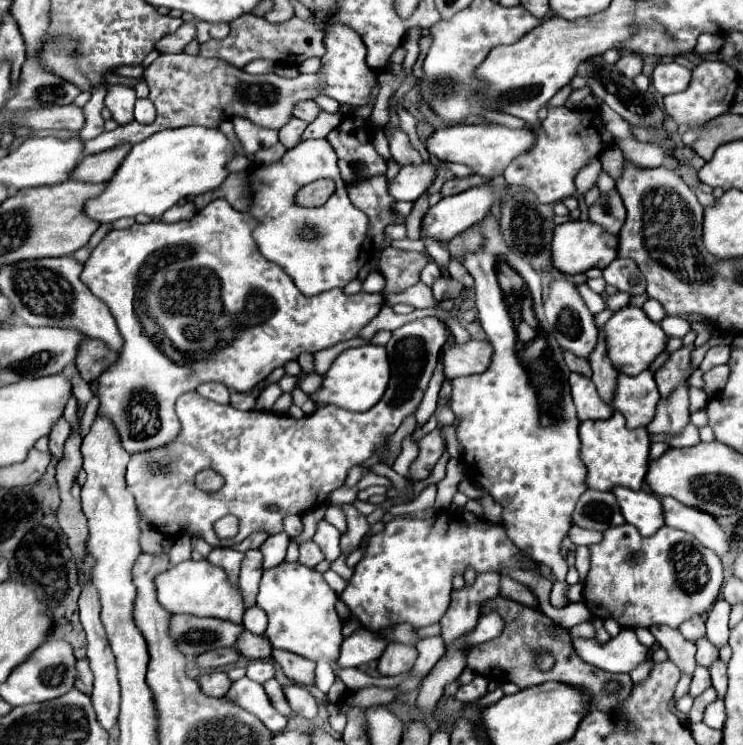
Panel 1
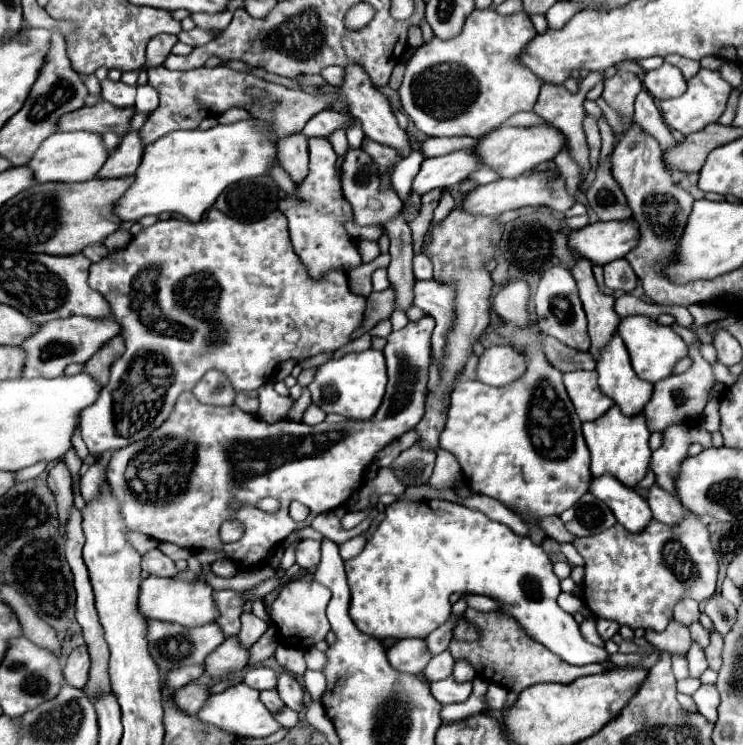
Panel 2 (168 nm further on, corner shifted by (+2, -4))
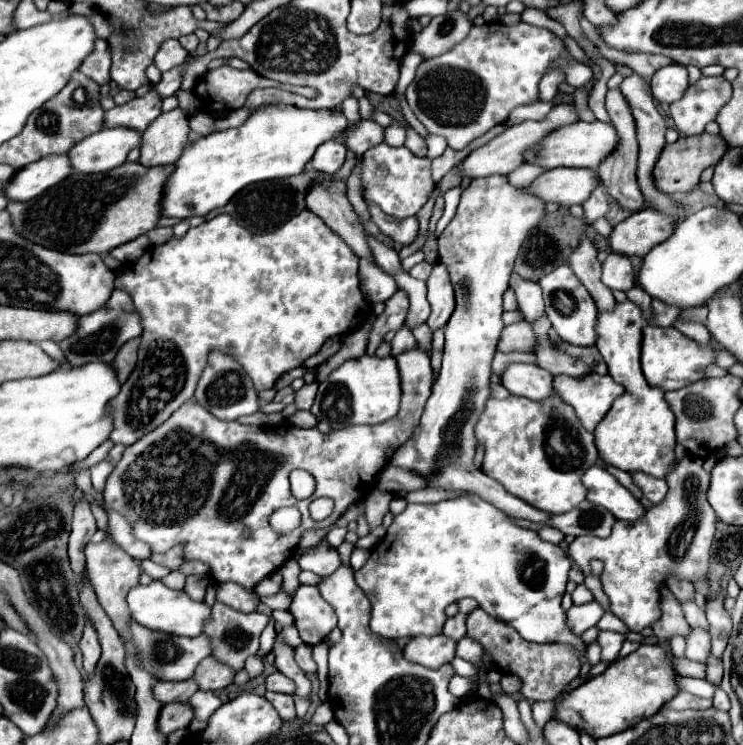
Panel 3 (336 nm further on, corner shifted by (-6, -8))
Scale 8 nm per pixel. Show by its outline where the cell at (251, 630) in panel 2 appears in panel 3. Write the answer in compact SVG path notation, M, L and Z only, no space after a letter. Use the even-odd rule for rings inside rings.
M251 655L251 657L247 657L247 661L245 661L245 669L249 671L249 677L255 679L255 677L263 671L263 659L261 659L259 655Z

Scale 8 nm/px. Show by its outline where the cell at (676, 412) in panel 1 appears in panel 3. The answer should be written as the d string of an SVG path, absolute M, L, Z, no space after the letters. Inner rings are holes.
M685 455L675 461L665 481L669 485L667 497L663 503L653 505L643 519L635 523L617 521L609 537L583 535L569 545L571 559L585 575L591 573L589 565L593 559L603 563L599 579L609 597L609 611L637 633L661 619L661 589L667 577L709 585L711 543L717 517L705 499L709 473L703 469L703 459Z

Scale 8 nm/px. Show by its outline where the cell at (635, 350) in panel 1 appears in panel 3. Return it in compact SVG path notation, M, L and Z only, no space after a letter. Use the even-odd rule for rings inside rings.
M643 327L643 343L641 343L641 369L651 387L659 387L663 391L681 389L693 381L703 379L703 369L715 361L715 349L701 349L693 339L685 337L675 327Z

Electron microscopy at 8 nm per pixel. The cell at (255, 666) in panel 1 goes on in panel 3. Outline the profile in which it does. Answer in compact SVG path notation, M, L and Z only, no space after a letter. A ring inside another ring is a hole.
M275 671L267 677L265 687L267 687L267 691L275 691L275 693L293 693L295 691L295 683L279 671Z

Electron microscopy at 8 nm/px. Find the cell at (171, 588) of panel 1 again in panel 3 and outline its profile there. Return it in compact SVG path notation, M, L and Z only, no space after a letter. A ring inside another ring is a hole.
M153 581L147 587L143 585L133 587L127 595L127 603L137 623L155 631L171 633L171 635L197 637L203 633L203 623L211 619L211 607L205 601L193 601L185 591L175 591L161 581Z

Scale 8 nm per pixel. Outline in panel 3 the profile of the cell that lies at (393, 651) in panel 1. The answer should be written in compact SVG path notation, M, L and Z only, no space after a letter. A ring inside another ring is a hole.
M445 635L415 637L405 645L403 657L427 669L437 669L455 657L455 645L457 643Z

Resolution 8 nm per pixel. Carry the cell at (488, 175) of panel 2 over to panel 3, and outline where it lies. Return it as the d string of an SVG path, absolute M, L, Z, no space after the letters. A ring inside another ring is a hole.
M521 165L521 167L517 167L515 171L511 171L511 173L507 175L507 179L509 179L513 185L523 185L523 187L527 187L527 185L529 185L535 177L539 177L543 171L545 171L545 169L535 171L533 165Z

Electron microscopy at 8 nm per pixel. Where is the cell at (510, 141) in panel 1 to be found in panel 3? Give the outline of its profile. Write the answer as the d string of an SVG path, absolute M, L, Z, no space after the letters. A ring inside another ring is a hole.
M577 121L575 125L563 125L563 129L555 129L555 133L547 133L543 141L535 149L527 149L525 163L533 163L543 169L555 169L555 167L589 167L597 169L599 163L615 149L617 135L613 125L609 123L585 123Z

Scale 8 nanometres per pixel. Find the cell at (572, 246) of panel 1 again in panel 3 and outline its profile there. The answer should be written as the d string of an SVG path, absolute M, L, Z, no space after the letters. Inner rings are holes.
M641 209L617 223L607 237L613 253L627 257L645 257L657 243L673 233L673 221L655 209Z

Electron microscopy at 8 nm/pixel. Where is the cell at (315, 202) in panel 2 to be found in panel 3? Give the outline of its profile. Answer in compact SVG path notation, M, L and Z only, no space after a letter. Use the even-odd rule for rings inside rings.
M325 141L323 145L319 145L319 149L315 151L315 157L311 159L311 165L317 171L329 173L333 175L337 169L341 169L343 161L345 161L345 145L337 143L337 141Z

